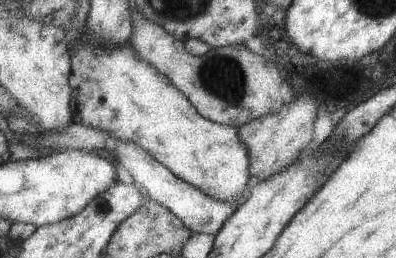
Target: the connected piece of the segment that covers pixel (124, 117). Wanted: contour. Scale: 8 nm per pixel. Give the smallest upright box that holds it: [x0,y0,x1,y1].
[71,30,252,204]

